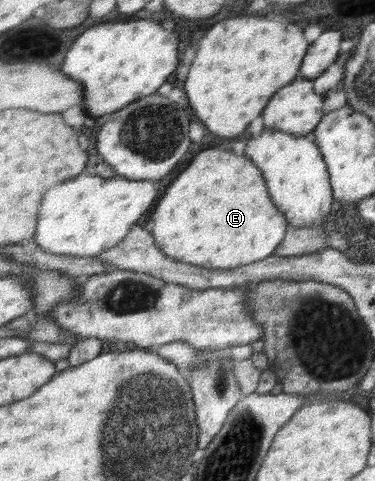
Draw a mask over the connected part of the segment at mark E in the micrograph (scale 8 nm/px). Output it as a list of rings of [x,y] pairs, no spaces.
[[[209,148],[209,150],[205,150],[205,152],[201,152],[201,154],[197,154],[193,158],[193,162],[189,164],[189,168],[185,172],[181,172],[177,176],[177,180],[173,180],[173,184],[167,188],[167,192],[159,200],[158,206],[155,207],[155,212],[152,212],[151,218],[154,225],[150,233],[153,235],[155,244],[164,255],[167,254],[167,256],[175,258],[179,262],[187,262],[187,264],[195,264],[195,266],[203,266],[203,268],[211,269],[245,267],[246,264],[257,263],[258,260],[266,259],[268,256],[274,254],[274,251],[277,250],[285,238],[286,231],[289,229],[286,216],[276,207],[270,196],[269,188],[264,181],[262,172],[254,165],[254,161],[245,154],[235,156],[235,153],[231,154],[231,152],[223,152],[223,150],[219,152],[217,148]]]

